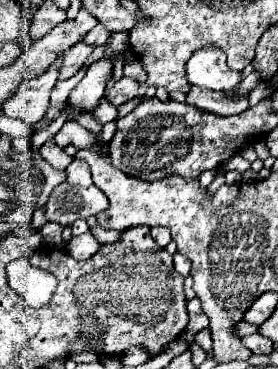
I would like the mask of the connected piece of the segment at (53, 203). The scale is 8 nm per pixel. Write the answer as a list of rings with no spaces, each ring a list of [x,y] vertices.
[[[66,182],[56,186],[46,202],[46,218],[50,222],[58,222],[60,226],[70,226],[78,218],[98,216],[108,208],[106,194],[96,188],[66,188]]]

